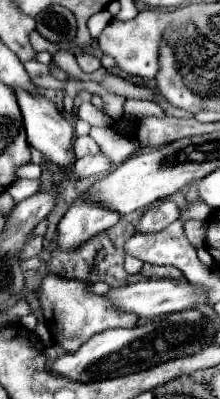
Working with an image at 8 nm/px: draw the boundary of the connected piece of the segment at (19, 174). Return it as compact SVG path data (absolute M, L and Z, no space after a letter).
M32 162L16 168L16 178L40 178L40 174L42 174L42 168Z

